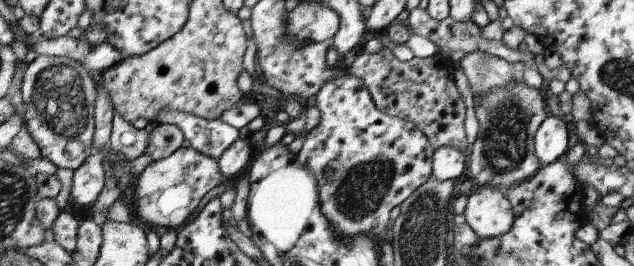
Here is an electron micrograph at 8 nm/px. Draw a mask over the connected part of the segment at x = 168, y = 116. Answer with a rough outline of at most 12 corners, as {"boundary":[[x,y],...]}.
{"boundary":[[163,109],[191,147],[218,160],[244,132],[223,120]]}

